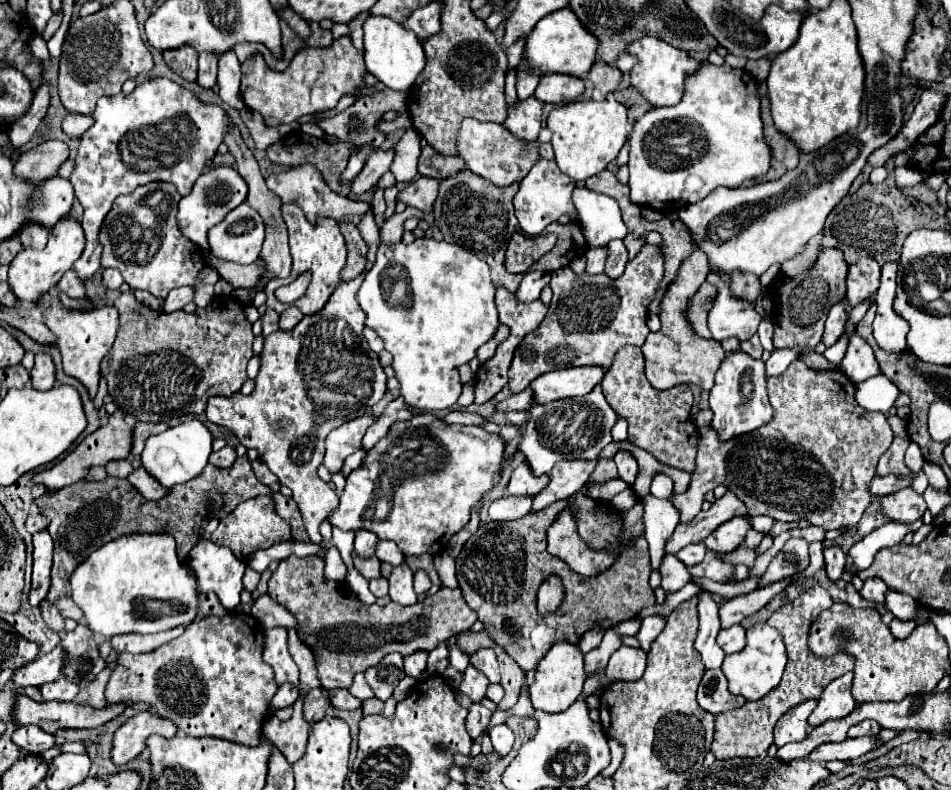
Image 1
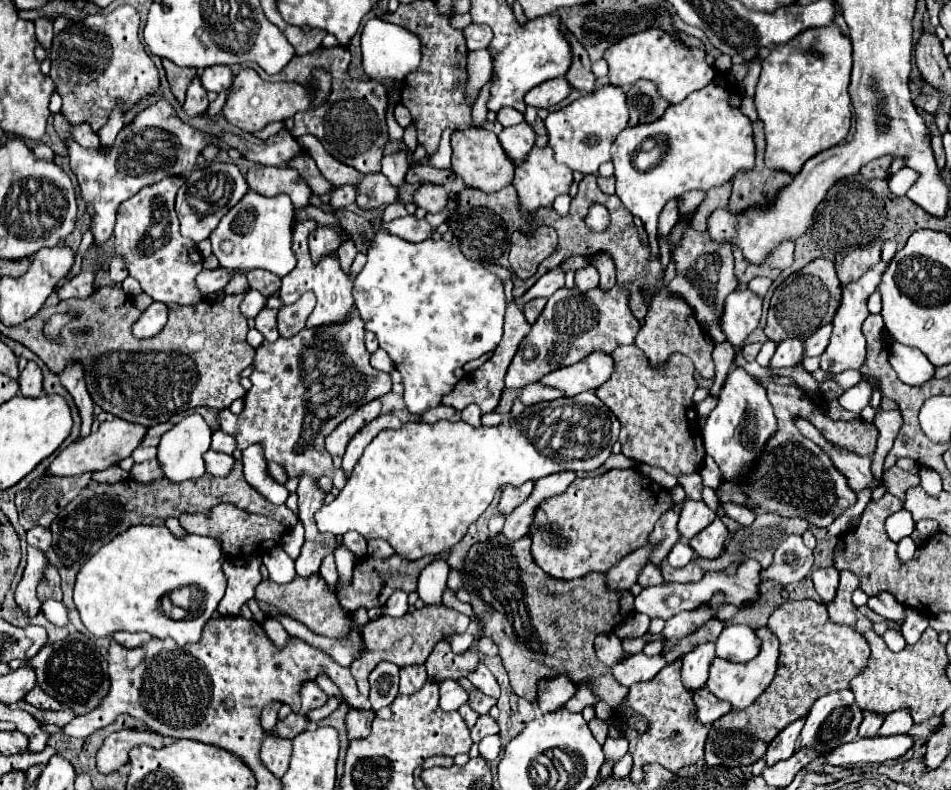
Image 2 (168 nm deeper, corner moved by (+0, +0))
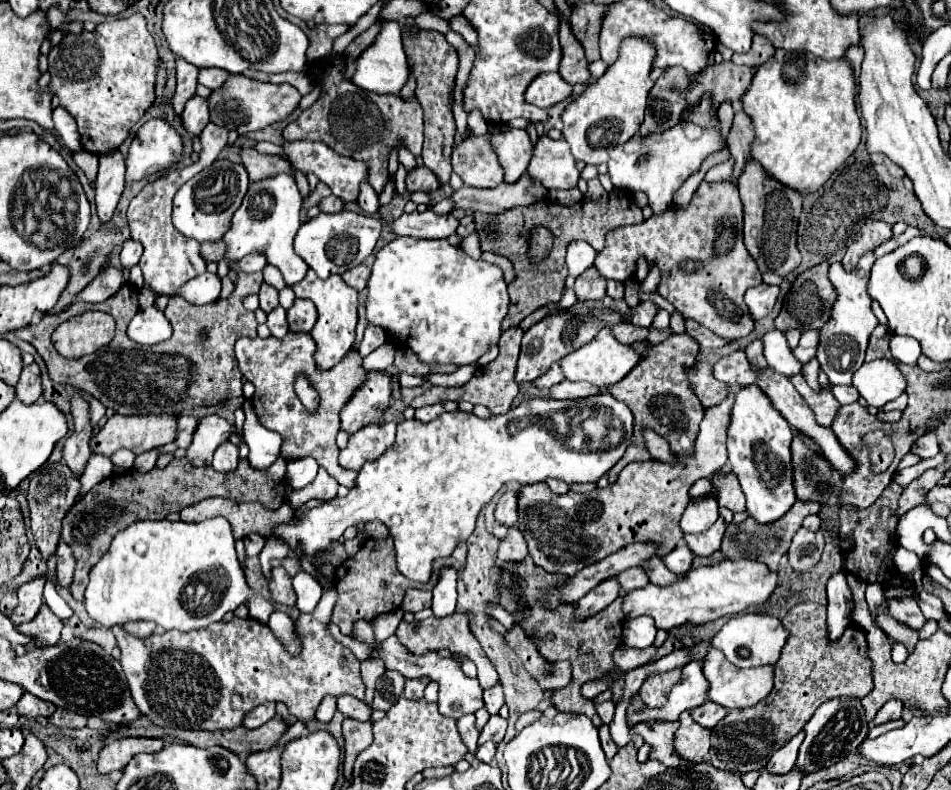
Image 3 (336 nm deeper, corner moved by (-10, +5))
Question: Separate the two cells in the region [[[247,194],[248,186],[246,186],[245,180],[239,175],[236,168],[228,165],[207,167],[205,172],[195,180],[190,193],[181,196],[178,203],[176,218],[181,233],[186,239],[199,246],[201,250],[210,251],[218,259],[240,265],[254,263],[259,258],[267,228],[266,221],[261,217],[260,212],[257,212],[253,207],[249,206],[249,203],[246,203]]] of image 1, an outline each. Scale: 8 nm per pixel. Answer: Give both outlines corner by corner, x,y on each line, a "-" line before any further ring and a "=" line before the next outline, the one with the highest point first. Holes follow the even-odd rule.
228,165
207,167
205,172
195,180
190,193
181,196
178,203
176,218
181,233
183,233
186,239
199,246
201,250
209,251
209,229
217,226
227,216
227,213
244,203
247,194
248,186
246,186
245,180
239,175
236,168
=
241,203
227,213
223,221
208,231
210,253
218,259
240,265
249,265
258,260
266,236
266,221
249,203

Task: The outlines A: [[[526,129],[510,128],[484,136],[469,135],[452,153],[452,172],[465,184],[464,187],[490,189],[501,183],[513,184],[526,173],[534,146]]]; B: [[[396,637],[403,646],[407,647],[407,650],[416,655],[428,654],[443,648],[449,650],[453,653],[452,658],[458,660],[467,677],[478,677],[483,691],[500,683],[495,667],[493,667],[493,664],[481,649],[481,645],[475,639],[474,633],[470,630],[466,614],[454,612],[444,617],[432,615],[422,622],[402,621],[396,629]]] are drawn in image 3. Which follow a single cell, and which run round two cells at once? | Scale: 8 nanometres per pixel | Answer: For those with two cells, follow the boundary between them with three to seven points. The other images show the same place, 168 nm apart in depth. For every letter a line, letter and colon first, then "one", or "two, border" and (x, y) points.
A: two, border (488, 135), (492, 150), (502, 167), (502, 179), (504, 182)
B: two, border (453, 653), (458, 652), (466, 655), (475, 666), (476, 676)

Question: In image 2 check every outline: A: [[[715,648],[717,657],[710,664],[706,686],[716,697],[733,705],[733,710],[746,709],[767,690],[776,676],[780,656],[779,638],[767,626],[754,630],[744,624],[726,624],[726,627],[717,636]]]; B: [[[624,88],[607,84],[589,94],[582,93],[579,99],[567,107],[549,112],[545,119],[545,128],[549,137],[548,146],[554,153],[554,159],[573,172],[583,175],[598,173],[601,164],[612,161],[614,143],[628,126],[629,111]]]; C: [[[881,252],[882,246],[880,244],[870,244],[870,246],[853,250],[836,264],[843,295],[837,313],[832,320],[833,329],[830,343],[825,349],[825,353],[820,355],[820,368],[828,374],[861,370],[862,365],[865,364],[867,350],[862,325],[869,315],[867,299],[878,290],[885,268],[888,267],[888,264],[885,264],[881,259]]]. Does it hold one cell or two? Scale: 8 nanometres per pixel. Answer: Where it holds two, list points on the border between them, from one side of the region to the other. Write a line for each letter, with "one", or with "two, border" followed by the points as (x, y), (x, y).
A: two, border (755, 630), (754, 633), (760, 641), (755, 656), (745, 662), (732, 662), (717, 657)
B: one
C: two, border (881, 261), (871, 266), (858, 279), (842, 285)

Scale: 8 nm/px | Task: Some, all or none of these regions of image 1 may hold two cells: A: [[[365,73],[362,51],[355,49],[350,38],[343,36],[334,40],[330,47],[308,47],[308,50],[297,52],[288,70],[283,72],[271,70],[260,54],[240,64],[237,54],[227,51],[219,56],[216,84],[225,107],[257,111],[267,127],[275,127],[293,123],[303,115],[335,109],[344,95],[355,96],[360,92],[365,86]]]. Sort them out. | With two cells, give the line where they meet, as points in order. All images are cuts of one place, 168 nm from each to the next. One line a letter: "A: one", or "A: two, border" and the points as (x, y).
A: two, border (241, 64), (239, 94), (246, 107)

